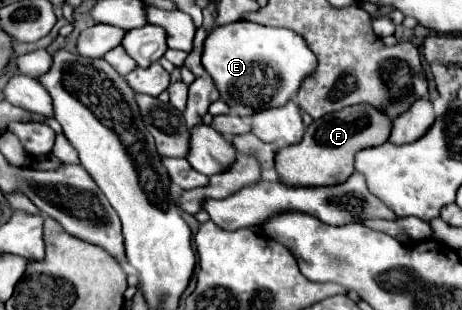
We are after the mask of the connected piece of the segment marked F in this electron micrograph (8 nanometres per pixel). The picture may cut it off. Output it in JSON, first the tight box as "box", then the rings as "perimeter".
{"box":[275,104,393,186],"perimeter":[[[353,104],[351,108],[331,112],[329,116],[315,120],[303,134],[301,142],[285,146],[277,152],[275,158],[277,174],[285,184],[291,186],[341,184],[355,172],[353,168],[355,154],[363,148],[383,144],[391,134],[391,124],[393,122],[389,116],[383,116],[383,112],[367,104]]]}

